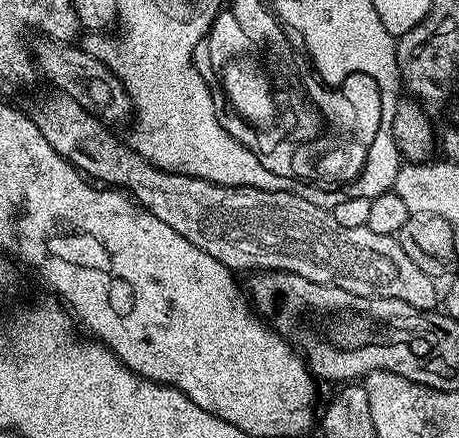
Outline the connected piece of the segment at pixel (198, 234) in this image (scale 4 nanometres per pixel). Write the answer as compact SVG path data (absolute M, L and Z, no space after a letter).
M60 93L54 94L54 99L45 99L37 108L31 111L35 125L39 125L39 133L43 133L43 137L47 137L47 141L55 149L55 153L59 153L64 157L72 167L76 167L82 175L90 180L96 181L98 184L104 185L109 189L120 189L128 193L136 202L140 203L146 211L149 211L155 217L159 217L159 221L164 221L171 229L175 229L175 233L179 233L179 237L187 237L187 241L191 241L191 245L203 249L203 253L211 253L211 257L215 257L215 261L219 261L223 265L227 265L229 270L234 273L256 273L258 271L286 271L287 273L295 273L299 277L307 277L307 281L315 281L319 285L331 285L339 289L347 289L347 293L355 293L363 297L371 297L372 299L394 299L395 301L407 301L407 305L411 305L420 311L432 311L439 303L439 287L435 284L434 276L423 273L423 269L419 269L415 265L415 261L411 261L411 257L407 257L407 253L403 253L403 245L399 245L396 237L391 235L380 235L379 233L371 233L371 229L360 227L359 229L346 229L343 225L339 225L339 221L335 221L332 210L324 207L316 207L311 201L303 201L303 197L292 195L286 191L268 191L267 189L255 189L254 187L224 187L218 183L211 181L203 181L199 177L187 177L186 175L175 175L170 171L159 169L153 163L149 162L133 150L128 142L120 143L115 136L112 135L110 128L102 123L98 116L92 111L83 109L83 105L79 105L79 101L75 101L71 97Z

